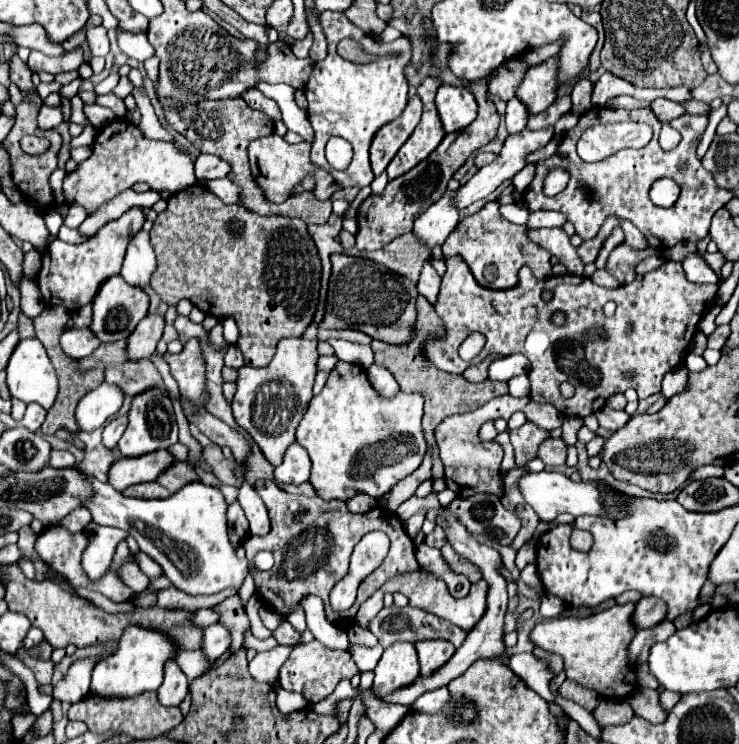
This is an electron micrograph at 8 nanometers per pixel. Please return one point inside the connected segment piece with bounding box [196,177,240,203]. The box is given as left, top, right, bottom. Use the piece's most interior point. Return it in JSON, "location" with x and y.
{"location":[224,188]}

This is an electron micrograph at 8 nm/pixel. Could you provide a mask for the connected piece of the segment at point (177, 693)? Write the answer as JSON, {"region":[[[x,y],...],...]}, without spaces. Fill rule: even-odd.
{"region":[[[168,661],[168,665],[164,667],[164,681],[158,689],[158,701],[166,707],[180,705],[186,695],[188,695],[188,677],[174,661]]]}

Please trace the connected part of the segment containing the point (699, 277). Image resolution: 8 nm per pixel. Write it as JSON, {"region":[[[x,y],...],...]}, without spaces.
{"region":[[[688,253],[682,261],[682,267],[690,281],[696,281],[696,283],[714,283],[716,281],[714,269],[706,263],[706,259],[700,253]]]}

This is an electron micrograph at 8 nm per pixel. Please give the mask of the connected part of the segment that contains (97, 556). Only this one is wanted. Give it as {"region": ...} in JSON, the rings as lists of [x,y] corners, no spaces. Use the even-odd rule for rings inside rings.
{"region":[[[94,521],[86,525],[84,533],[90,541],[82,553],[82,569],[92,581],[96,581],[108,571],[108,565],[112,563],[112,557],[116,553],[116,545],[124,541],[128,533],[116,527],[96,525]]]}

